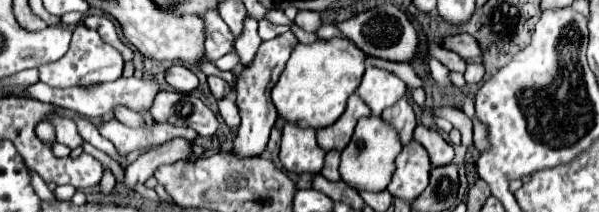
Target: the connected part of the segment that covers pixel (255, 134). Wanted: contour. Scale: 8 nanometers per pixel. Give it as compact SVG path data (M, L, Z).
M261 19L259 35L261 35L263 43L261 43L257 55L253 57L253 61L249 65L245 65L239 73L235 73L235 95L237 95L235 103L239 107L241 125L239 125L237 137L233 141L233 151L239 155L245 155L245 157L261 155L263 149L267 147L269 131L277 121L277 111L275 111L275 105L271 103L269 89L272 89L277 83L291 51L299 43L291 31L287 31L287 33L285 31L287 31L287 25L275 25L275 23L269 23L267 19Z

